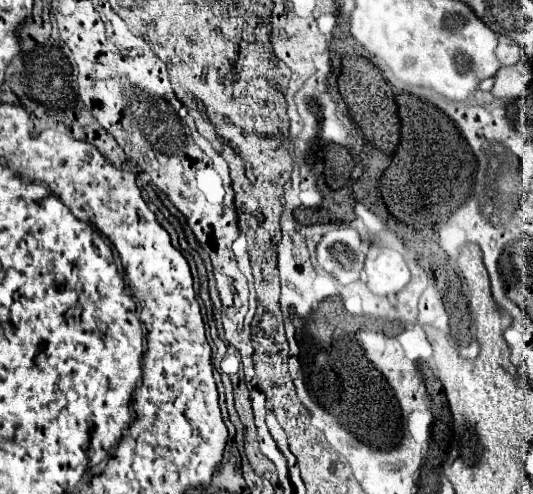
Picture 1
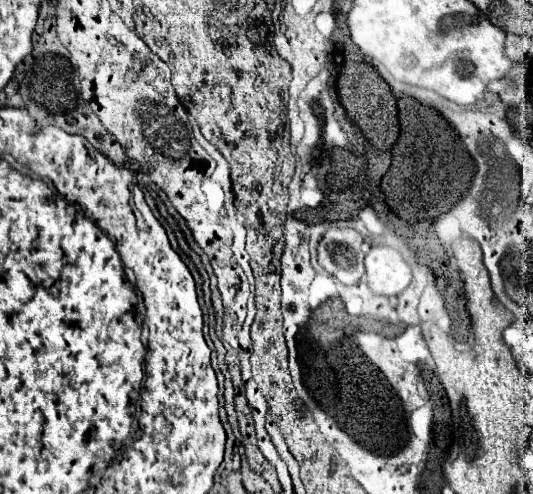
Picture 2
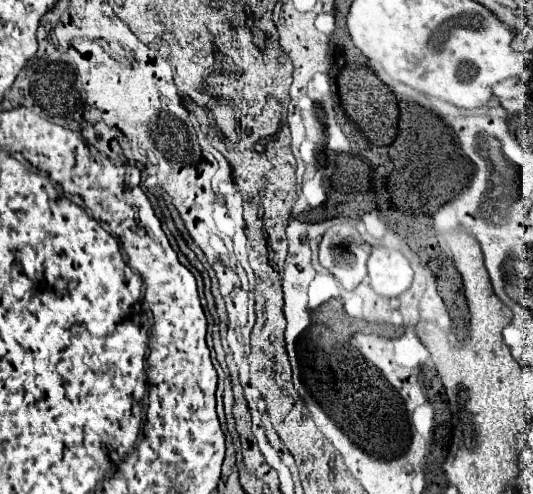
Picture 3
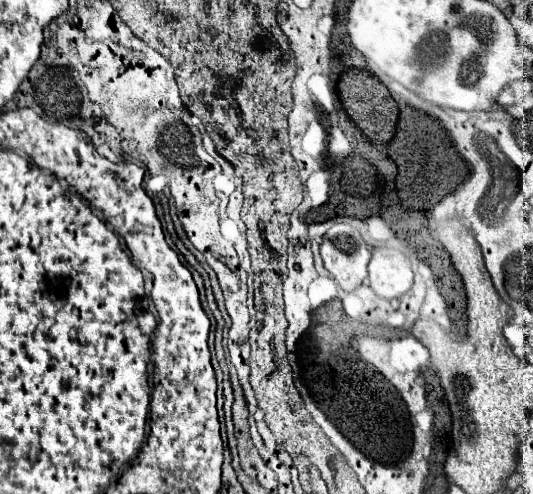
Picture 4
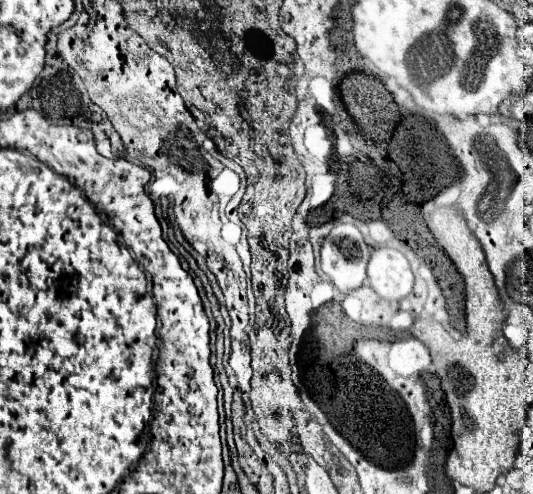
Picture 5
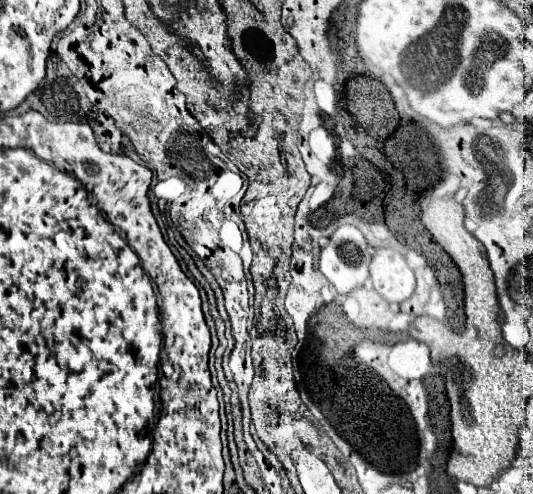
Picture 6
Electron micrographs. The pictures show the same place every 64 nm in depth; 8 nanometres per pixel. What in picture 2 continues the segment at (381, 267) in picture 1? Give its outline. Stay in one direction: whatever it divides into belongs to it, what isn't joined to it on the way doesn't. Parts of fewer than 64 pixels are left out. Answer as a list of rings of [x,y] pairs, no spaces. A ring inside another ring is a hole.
[[[374,246],[366,256],[366,276],[368,286],[374,294],[396,296],[412,280],[410,266],[402,254],[388,246]]]

